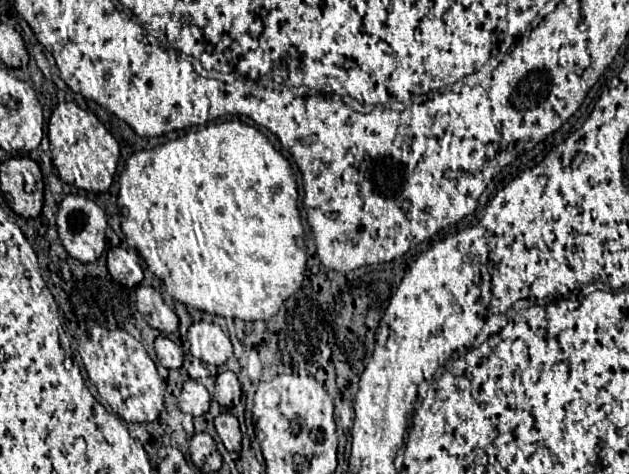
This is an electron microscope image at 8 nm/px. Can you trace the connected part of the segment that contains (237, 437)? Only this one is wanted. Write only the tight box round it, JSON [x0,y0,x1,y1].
[214,413,242,453]

